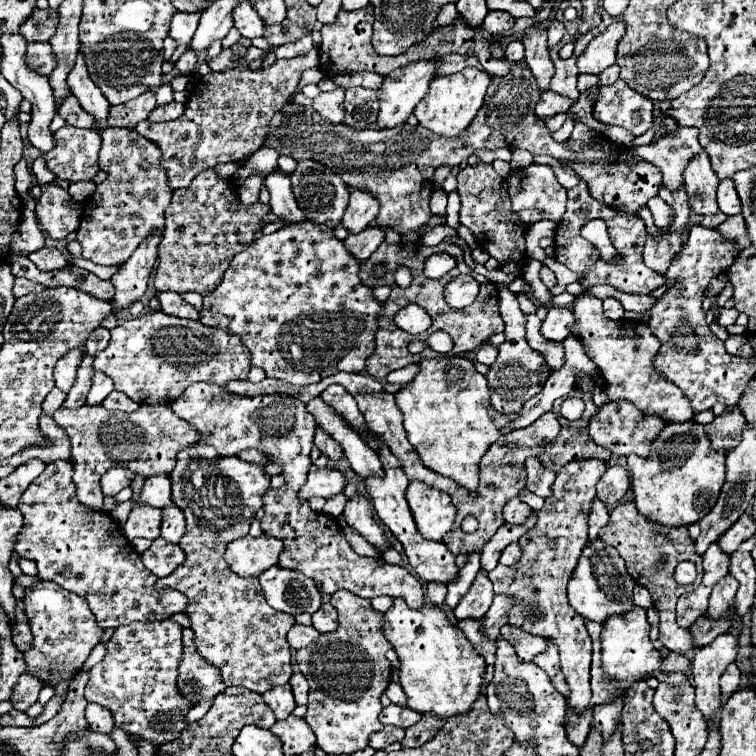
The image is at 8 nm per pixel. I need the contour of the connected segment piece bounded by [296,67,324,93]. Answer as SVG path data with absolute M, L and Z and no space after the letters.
M316 67L316 69L306 69L306 71L302 73L302 81L300 81L296 93L300 93L306 83L318 83L320 79L324 79L324 71L322 71L320 67Z

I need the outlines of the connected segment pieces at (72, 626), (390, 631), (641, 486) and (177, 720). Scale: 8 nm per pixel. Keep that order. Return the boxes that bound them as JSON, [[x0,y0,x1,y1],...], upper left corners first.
[[24,581,102,693],[384,599,484,719],[628,423,726,527],[86,619,192,747]]

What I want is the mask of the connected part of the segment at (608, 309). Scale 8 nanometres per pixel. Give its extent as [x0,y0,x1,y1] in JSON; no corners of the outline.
[604,297,624,321]

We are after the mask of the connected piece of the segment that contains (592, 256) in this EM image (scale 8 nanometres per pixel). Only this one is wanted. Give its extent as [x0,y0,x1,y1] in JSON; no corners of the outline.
[554,183,666,293]

